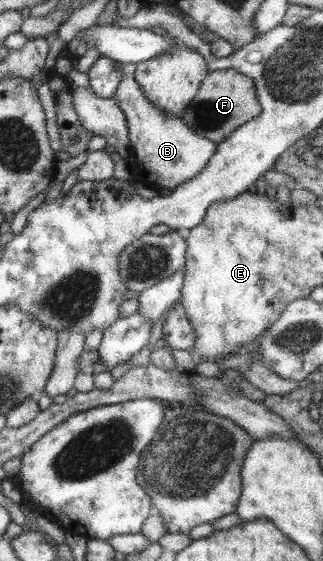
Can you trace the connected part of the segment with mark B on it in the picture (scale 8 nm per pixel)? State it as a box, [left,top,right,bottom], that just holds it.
[113,63,216,191]

